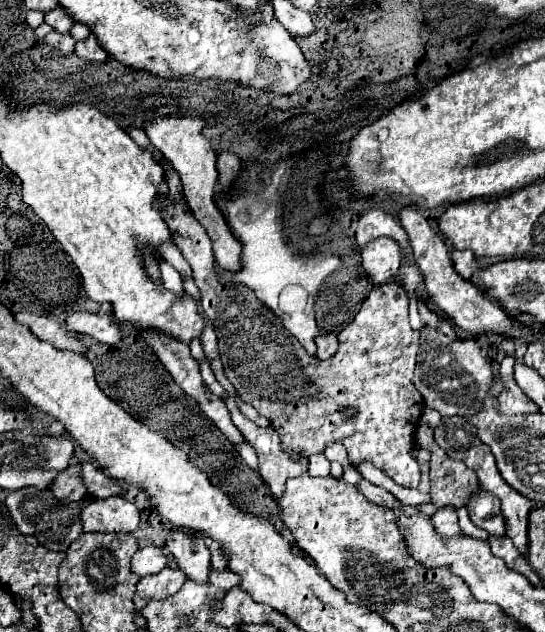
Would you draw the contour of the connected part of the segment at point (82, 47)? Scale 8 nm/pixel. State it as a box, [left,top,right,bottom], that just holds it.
[75,35,109,63]

